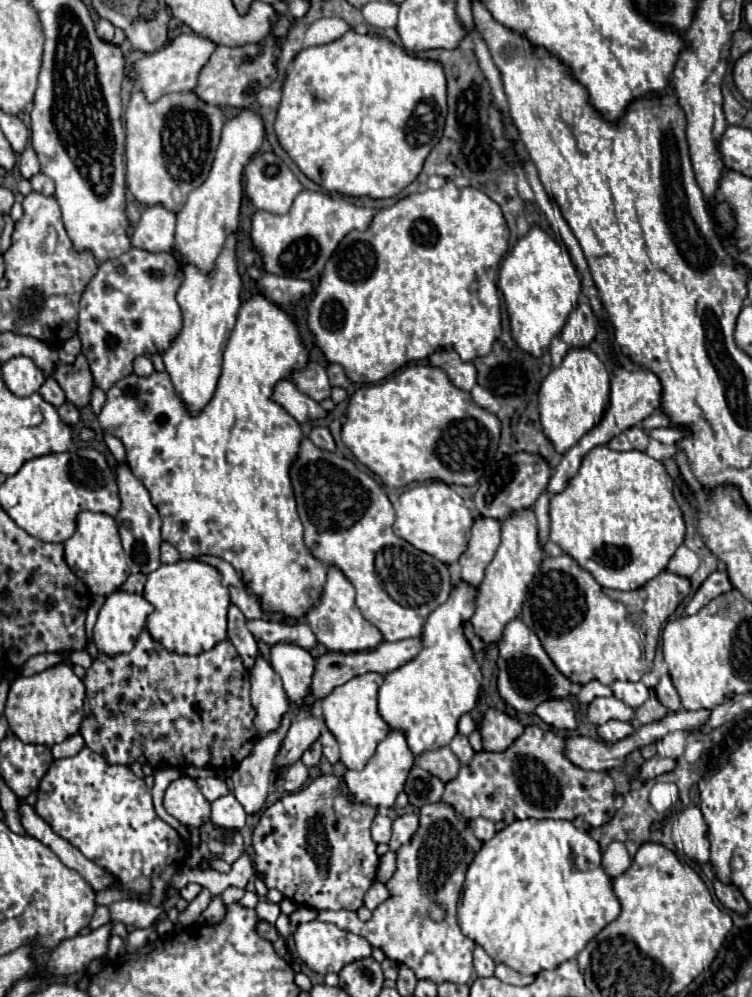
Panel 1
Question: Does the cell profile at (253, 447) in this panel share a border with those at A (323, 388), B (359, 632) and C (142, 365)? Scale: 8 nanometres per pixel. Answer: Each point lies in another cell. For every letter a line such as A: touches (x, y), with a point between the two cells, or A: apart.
A: touches (299, 370)
B: touches (321, 592)
C: touches (142, 375)

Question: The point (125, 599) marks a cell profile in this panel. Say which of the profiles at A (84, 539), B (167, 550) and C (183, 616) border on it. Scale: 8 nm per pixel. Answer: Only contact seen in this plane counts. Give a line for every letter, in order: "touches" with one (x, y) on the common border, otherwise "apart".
A: touches (113, 591)
B: apart
C: touches (151, 611)

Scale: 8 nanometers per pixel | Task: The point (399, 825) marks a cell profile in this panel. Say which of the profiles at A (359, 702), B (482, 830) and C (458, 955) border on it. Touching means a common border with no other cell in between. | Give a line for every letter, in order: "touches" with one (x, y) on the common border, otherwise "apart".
A: apart
B: apart
C: touches (412, 834)

